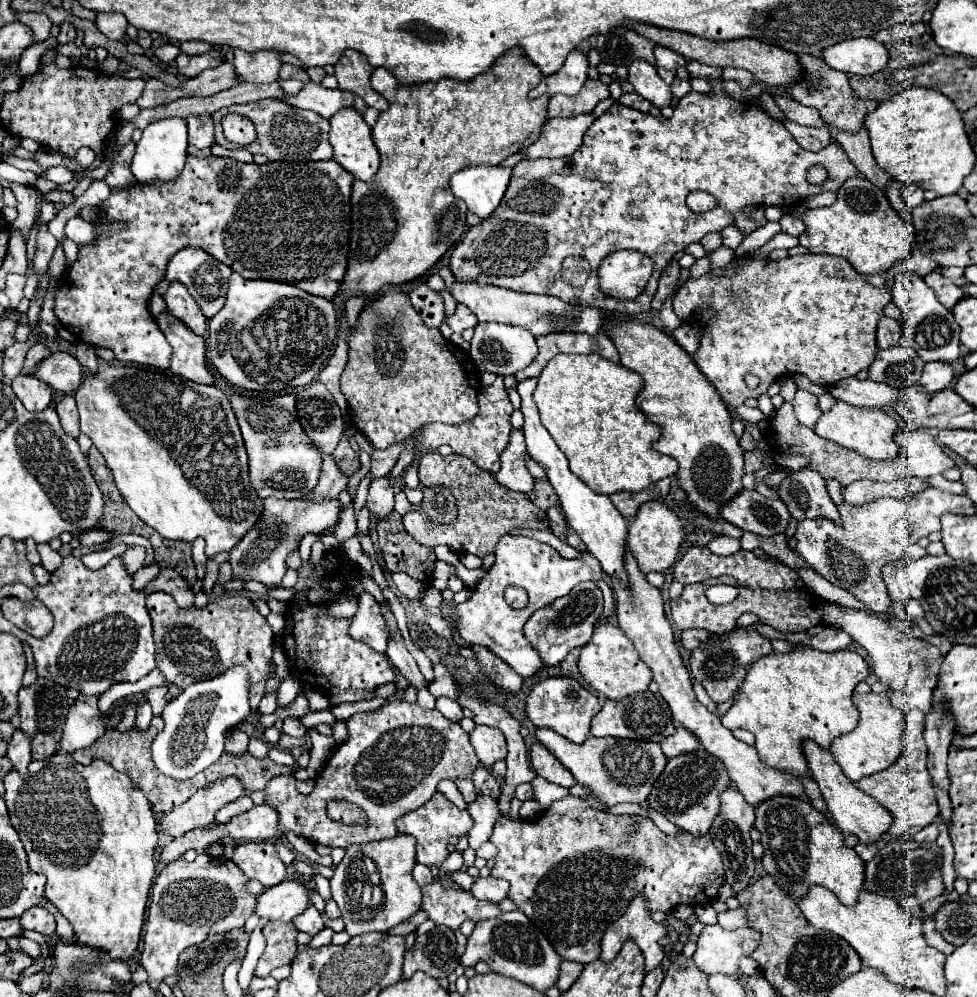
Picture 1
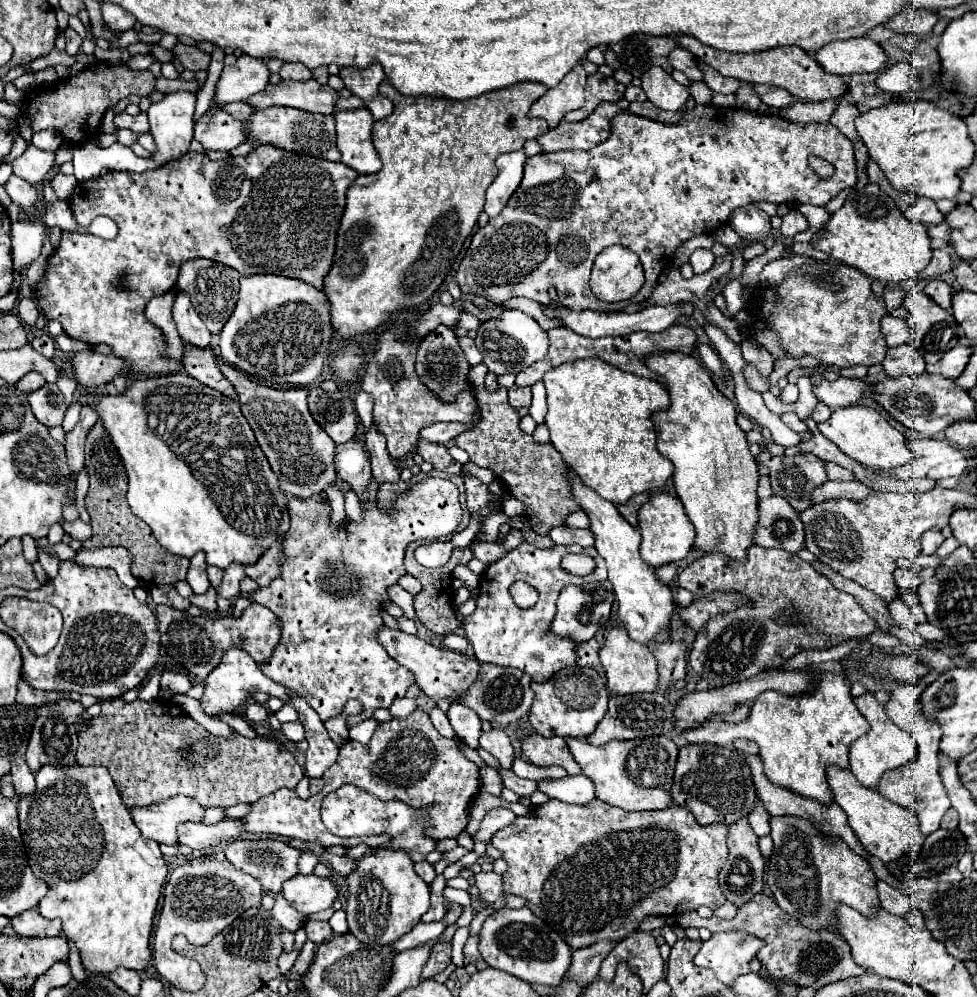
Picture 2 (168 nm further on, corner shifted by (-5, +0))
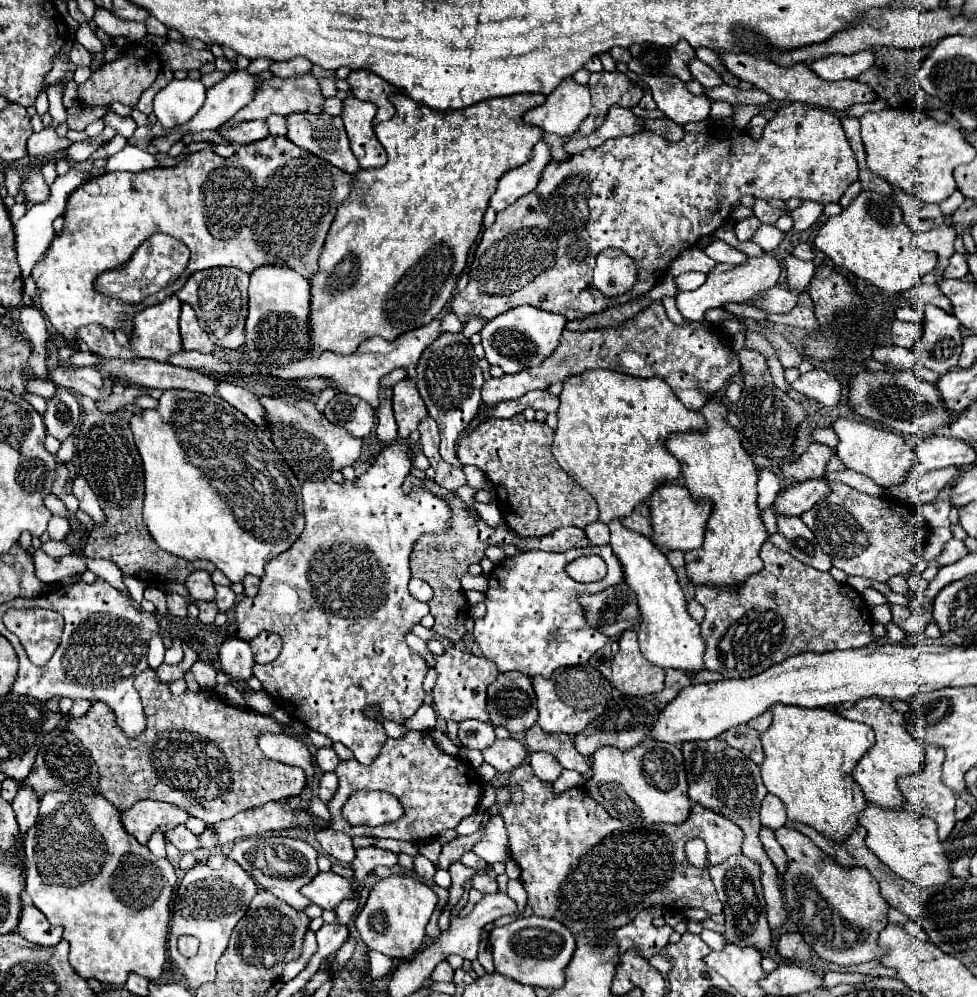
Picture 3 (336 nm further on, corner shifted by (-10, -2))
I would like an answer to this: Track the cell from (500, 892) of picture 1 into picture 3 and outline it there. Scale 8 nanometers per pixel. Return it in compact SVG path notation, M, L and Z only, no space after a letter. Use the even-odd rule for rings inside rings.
M475 875L471 879L471 885L481 893L497 893L497 881L491 875Z

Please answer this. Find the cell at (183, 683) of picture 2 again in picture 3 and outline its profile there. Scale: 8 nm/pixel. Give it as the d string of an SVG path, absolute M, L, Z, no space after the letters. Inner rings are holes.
M197 661L193 667L191 667L191 673L193 673L193 677L195 677L195 681L201 685L201 689L215 689L215 675L217 675L217 671L211 667L211 665L207 665L207 663L203 663L203 661Z

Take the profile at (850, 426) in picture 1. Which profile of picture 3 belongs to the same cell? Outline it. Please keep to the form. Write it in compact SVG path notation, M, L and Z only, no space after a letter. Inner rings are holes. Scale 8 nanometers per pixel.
M849 417L835 419L831 427L839 437L839 445L835 451L837 451L839 459L845 463L845 467L871 477L881 487L891 487L891 485L901 483L903 477L917 463L917 455L915 455L913 447L909 447L903 441L903 437L893 431L877 429L865 421L857 421L857 419L849 419Z

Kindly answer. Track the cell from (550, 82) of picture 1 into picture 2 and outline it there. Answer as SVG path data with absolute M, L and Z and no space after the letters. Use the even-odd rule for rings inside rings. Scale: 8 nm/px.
M578 63L556 87L548 89L546 95L532 105L528 117L542 117L548 121L550 129L554 129L568 111L580 109L580 105L584 105L584 85L586 73L582 63Z

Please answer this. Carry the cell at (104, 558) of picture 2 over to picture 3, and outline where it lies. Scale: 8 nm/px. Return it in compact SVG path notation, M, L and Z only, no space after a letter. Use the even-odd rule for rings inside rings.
M37 549L33 553L33 561L35 561L37 577L43 583L57 583L57 581L61 581L69 575L83 573L87 569L87 557L85 555L75 555L75 553L71 553L67 557L61 557L61 559L53 559L43 549Z

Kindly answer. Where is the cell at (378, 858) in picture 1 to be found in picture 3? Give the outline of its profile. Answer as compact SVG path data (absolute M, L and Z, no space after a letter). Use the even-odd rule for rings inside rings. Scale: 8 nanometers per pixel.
M391 875L371 887L369 899L355 919L355 927L361 933L363 943L371 951L379 951L393 959L409 959L421 947L425 937L425 925L429 923L435 907L435 891L419 877Z

